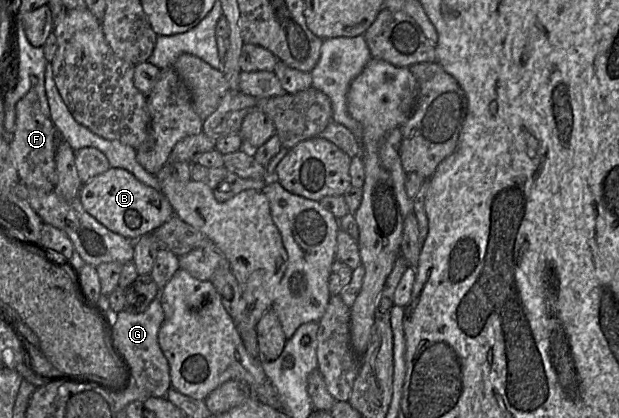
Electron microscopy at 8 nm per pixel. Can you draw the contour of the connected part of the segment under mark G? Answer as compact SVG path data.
M156 297L141 313L132 313L124 309L113 314L111 319L114 343L131 366L131 381L146 390L151 397L166 397L171 382L169 363L158 343L158 332L164 321L160 298Z

